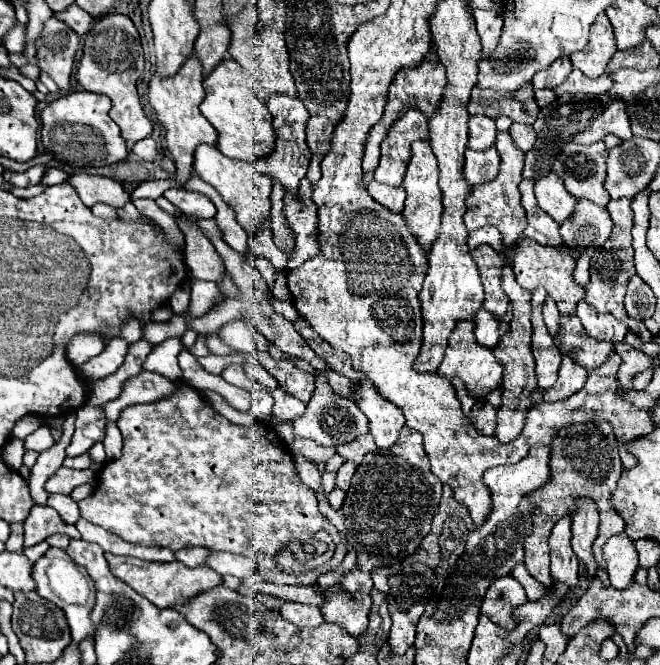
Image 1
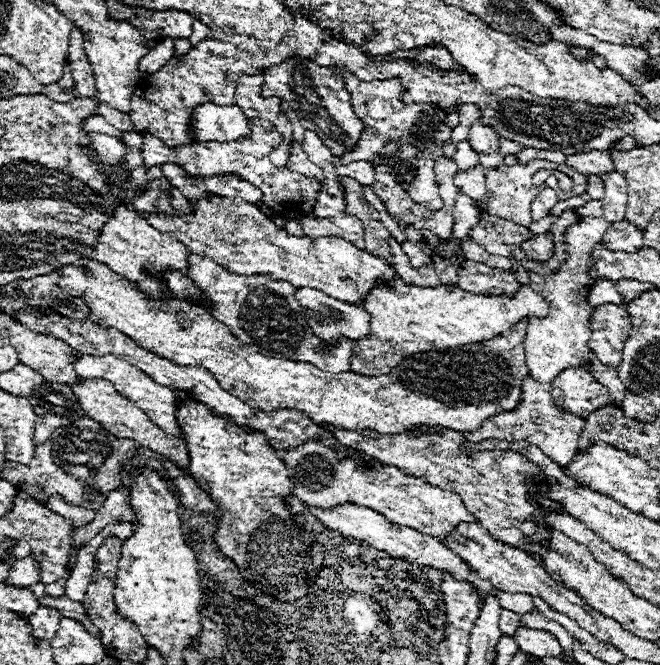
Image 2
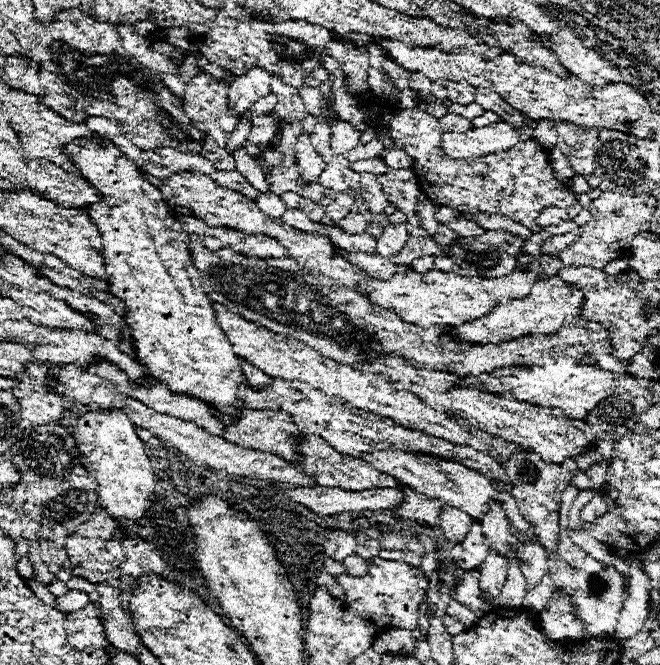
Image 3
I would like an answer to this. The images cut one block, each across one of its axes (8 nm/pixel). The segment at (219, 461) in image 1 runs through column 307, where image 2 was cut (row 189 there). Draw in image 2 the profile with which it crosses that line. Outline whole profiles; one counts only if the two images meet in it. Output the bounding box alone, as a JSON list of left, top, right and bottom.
[484,160,586,226]

